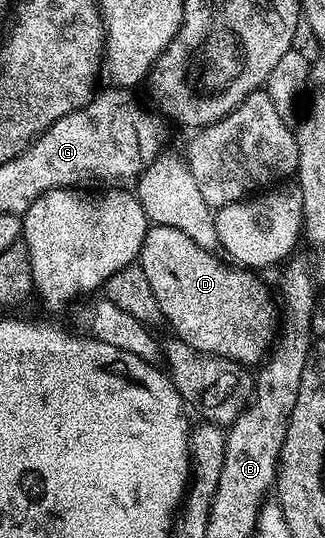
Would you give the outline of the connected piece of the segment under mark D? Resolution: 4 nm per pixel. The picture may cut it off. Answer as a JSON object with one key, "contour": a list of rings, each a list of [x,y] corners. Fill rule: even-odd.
{"contour":[[[158,225],[148,226],[137,265],[149,280],[149,289],[153,289],[157,305],[161,305],[166,326],[175,330],[172,331],[174,338],[202,355],[231,359],[240,365],[258,364],[268,354],[277,335],[277,303],[273,298],[272,288],[270,291],[255,276],[258,274],[254,270],[224,261],[215,251],[206,251],[191,237],[185,237],[185,233],[181,233],[179,229]]]}

